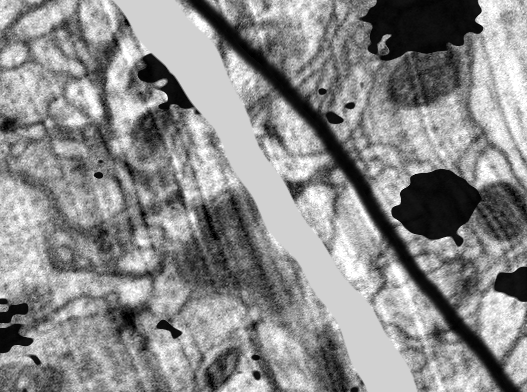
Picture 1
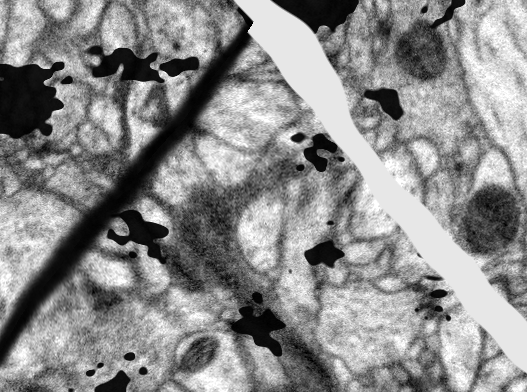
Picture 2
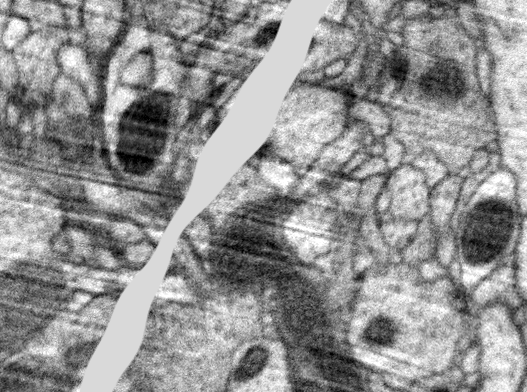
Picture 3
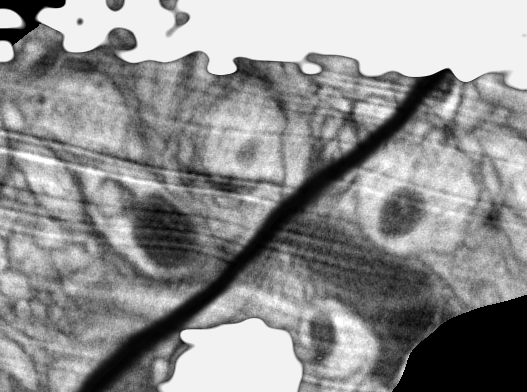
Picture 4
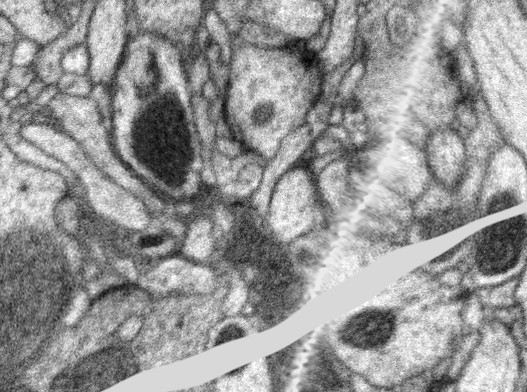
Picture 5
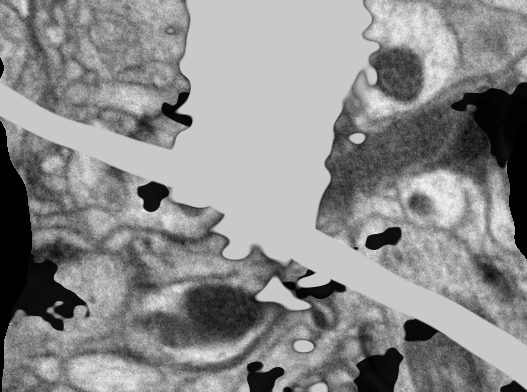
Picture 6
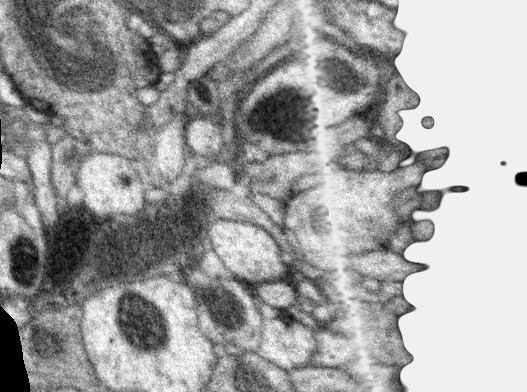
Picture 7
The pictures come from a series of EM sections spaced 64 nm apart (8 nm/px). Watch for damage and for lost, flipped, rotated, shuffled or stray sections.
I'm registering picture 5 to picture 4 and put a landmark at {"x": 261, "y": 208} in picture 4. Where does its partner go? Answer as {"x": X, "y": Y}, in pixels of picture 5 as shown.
{"x": 246, "y": 171}

